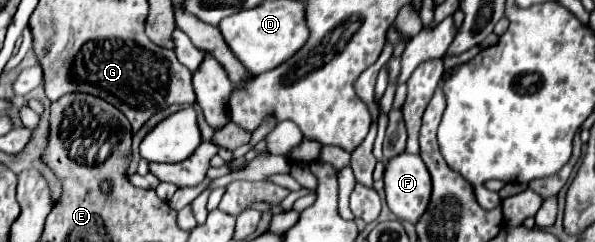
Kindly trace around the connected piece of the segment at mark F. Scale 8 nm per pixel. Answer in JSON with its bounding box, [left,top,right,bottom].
[385,154,431,224]

